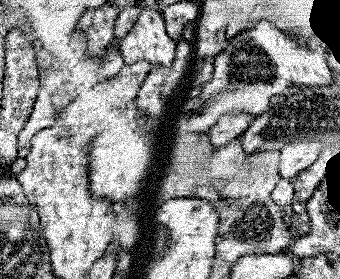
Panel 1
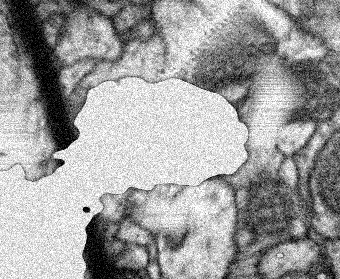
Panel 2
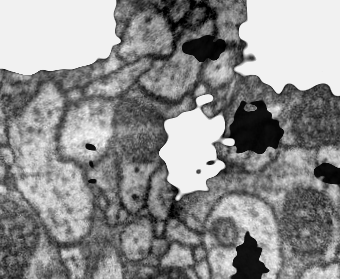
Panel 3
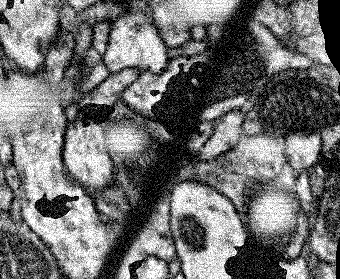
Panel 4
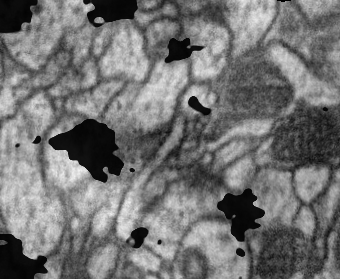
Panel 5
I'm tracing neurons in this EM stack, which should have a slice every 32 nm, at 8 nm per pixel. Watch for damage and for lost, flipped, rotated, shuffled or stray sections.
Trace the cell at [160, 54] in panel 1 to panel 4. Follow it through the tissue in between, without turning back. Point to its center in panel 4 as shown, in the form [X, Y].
[135, 47]

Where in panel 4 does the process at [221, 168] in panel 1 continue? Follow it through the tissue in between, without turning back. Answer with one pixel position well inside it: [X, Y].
[228, 129]

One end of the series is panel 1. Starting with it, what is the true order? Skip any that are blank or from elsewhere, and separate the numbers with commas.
1, 5, 2, 3, 4

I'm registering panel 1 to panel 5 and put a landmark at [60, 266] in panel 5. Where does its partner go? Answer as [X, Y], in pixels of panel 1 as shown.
[107, 275]

